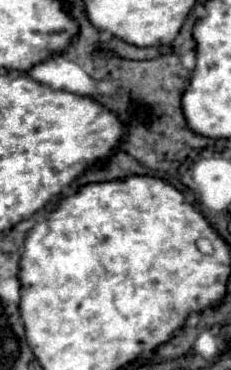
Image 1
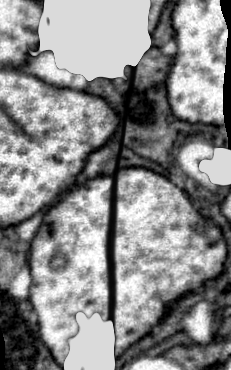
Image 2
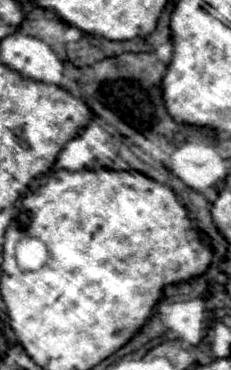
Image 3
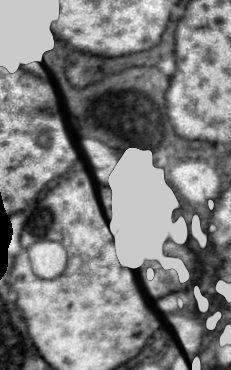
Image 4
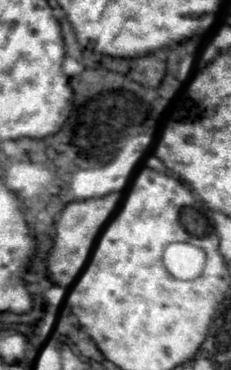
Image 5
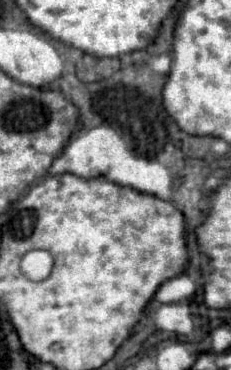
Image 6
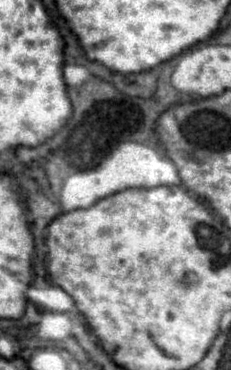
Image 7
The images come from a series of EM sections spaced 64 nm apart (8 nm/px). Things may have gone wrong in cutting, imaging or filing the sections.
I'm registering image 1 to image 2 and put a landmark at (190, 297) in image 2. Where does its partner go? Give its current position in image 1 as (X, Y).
(193, 310)

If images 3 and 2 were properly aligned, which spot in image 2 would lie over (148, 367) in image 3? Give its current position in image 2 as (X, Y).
(154, 365)

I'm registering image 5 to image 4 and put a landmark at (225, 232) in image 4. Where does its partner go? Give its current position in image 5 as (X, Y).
(5, 231)

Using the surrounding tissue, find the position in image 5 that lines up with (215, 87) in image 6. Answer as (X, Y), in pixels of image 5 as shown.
(21, 90)

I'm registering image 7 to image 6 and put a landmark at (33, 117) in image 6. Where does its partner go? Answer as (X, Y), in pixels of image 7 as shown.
(195, 132)

